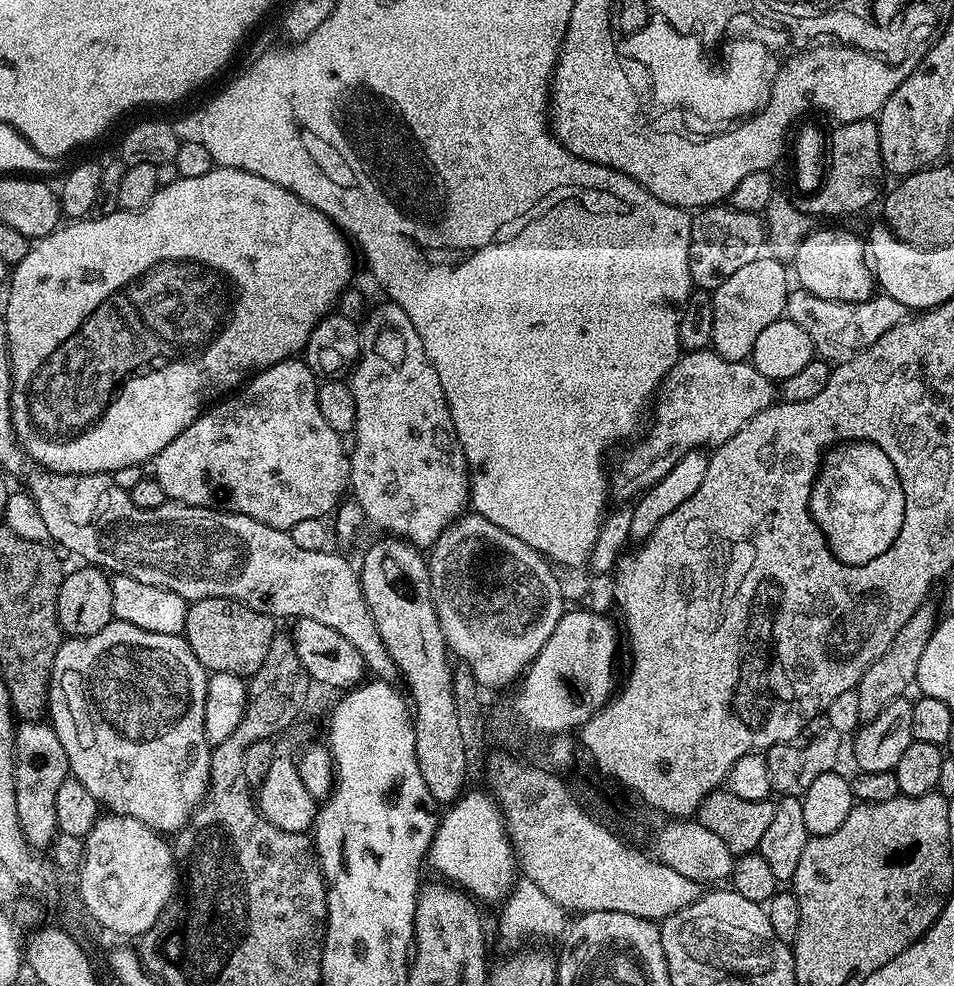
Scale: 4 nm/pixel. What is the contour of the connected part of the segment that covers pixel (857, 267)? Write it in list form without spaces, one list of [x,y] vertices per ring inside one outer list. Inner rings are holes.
[[[817,227],[815,230],[808,233],[808,236],[801,240],[798,250],[794,257],[794,265],[796,264],[796,272],[794,268],[794,280],[799,287],[806,289],[810,294],[818,294],[818,298],[826,298],[827,300],[841,300],[842,302],[866,302],[874,294],[874,277],[872,274],[872,266],[868,258],[866,251],[866,244],[863,239],[860,240],[852,232],[839,232],[836,228],[820,228]]]

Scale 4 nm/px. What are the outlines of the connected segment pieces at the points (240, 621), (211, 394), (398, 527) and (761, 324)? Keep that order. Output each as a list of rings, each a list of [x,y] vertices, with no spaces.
[[[215,596],[189,603],[184,623],[184,641],[194,650],[194,658],[202,662],[209,673],[238,674],[250,678],[262,666],[270,642],[278,634],[277,621],[237,600]]]
[[[213,166],[209,172],[201,174],[199,178],[180,178],[176,182],[160,187],[154,194],[152,201],[142,210],[137,212],[117,210],[108,216],[97,215],[96,220],[92,219],[80,218],[75,222],[65,223],[57,228],[56,231],[50,233],[49,236],[39,237],[29,247],[26,258],[22,258],[22,262],[18,262],[11,269],[10,279],[6,284],[6,287],[8,287],[8,301],[4,304],[2,323],[6,326],[6,334],[8,335],[8,362],[12,369],[12,399],[10,401],[12,431],[16,433],[16,439],[20,441],[20,447],[24,449],[26,455],[42,465],[42,467],[49,468],[51,472],[73,472],[74,474],[102,472],[111,474],[118,471],[122,466],[140,464],[145,462],[144,460],[151,461],[163,448],[170,446],[170,442],[174,442],[174,438],[178,438],[178,434],[182,434],[182,430],[186,430],[186,426],[193,424],[199,418],[200,413],[205,411],[213,402],[219,401],[225,394],[239,389],[245,381],[255,376],[257,372],[263,372],[265,368],[274,366],[283,360],[291,360],[297,354],[303,353],[314,326],[323,316],[329,315],[333,311],[334,305],[339,301],[340,296],[353,283],[351,282],[353,249],[350,247],[344,233],[336,227],[335,222],[330,218],[326,218],[326,214],[314,210],[314,206],[302,202],[302,198],[298,198],[298,194],[294,194],[274,182],[266,182],[266,178],[258,178],[258,174],[250,174],[246,170]]]
[[[383,302],[376,309],[369,311],[359,325],[360,358],[350,372],[350,383],[354,394],[356,407],[356,445],[350,448],[350,492],[360,509],[364,511],[364,519],[369,525],[373,524],[384,534],[391,534],[416,545],[421,550],[431,549],[437,538],[446,531],[448,525],[469,507],[470,489],[468,487],[468,463],[464,457],[462,446],[458,442],[458,434],[454,430],[454,422],[450,414],[450,406],[446,402],[446,394],[442,394],[442,382],[438,382],[438,374],[434,366],[426,358],[426,350],[422,346],[422,338],[418,338],[418,330],[414,330],[414,322],[406,318],[406,310],[391,302]]]
[[[768,254],[761,255],[759,260],[742,266],[738,274],[730,274],[730,278],[726,278],[726,282],[722,282],[722,286],[718,286],[711,293],[714,306],[714,334],[711,347],[722,358],[747,361],[752,355],[758,334],[762,334],[762,330],[766,330],[770,322],[785,319],[788,310],[790,272],[784,268],[787,268],[785,261]]]

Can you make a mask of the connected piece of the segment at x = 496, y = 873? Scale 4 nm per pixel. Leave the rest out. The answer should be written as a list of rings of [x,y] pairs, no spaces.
[[[465,791],[443,809],[428,848],[426,864],[441,876],[437,876],[441,881],[451,882],[477,901],[492,904],[495,900],[503,901],[512,891],[518,879],[518,865],[500,805],[484,792]]]

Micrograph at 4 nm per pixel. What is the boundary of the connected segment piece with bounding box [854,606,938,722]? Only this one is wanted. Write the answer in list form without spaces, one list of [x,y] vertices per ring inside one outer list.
[[[931,606],[917,610],[906,622],[906,626],[902,626],[902,630],[898,630],[898,634],[894,638],[894,642],[890,642],[886,654],[879,656],[868,667],[866,674],[862,674],[862,678],[854,689],[856,712],[861,716],[861,721],[867,722],[878,718],[878,714],[882,714],[882,710],[886,710],[886,706],[890,706],[890,702],[901,699],[907,693],[904,691],[915,685],[918,661],[921,660],[922,650],[926,650],[926,642],[930,642],[932,631],[936,629],[937,623],[938,615],[936,616],[936,612]]]

